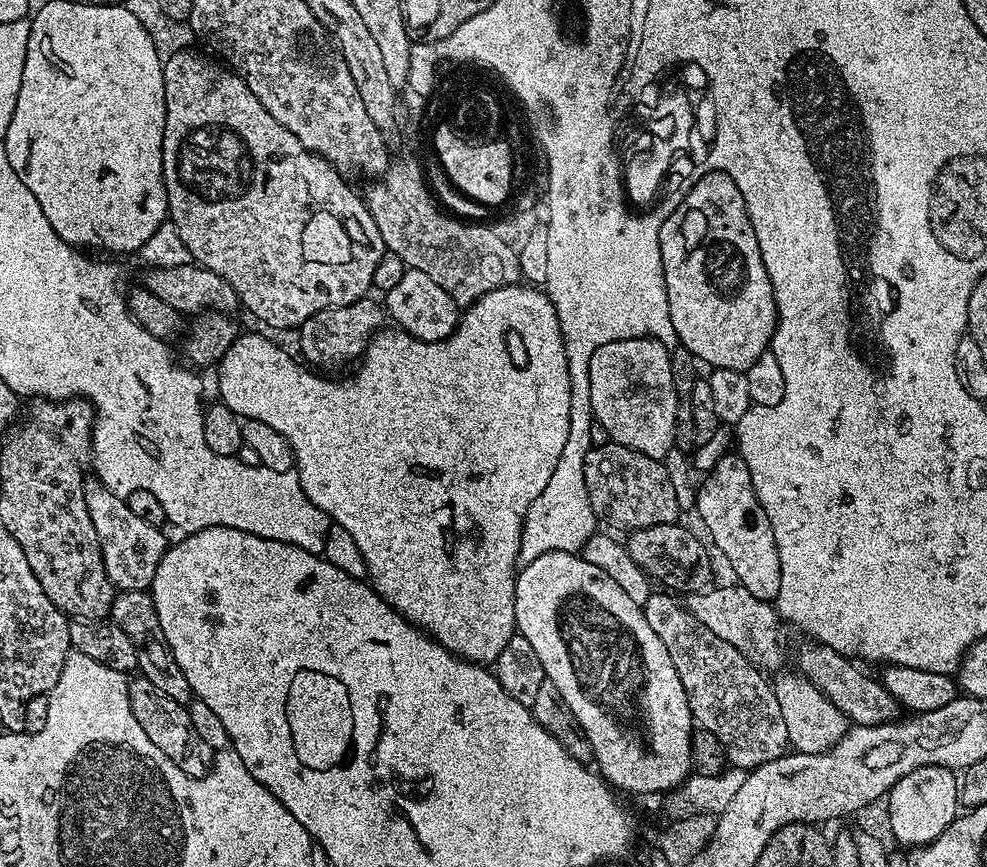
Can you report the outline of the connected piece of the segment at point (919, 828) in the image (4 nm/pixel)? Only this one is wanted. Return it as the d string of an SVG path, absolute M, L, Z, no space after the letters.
M922 766L903 776L886 797L888 824L892 832L904 844L923 846L941 836L958 815L956 803L962 800L958 776L951 768Z

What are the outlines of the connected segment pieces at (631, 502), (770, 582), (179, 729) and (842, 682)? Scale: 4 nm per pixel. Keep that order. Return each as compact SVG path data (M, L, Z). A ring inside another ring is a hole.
M603 443L588 451L584 467L586 494L590 494L590 506L596 512L597 521L604 523L605 520L625 530L677 523L682 513L663 463L621 444Z
M739 454L724 456L708 472L704 485L699 485L696 494L695 515L700 516L708 536L712 539L711 547L721 552L732 567L735 583L741 584L754 598L775 601L782 586L782 566L778 558L778 546L774 542L774 530L770 526L770 518L766 518L766 510L762 510L762 502L758 502L758 494L750 482L750 470L746 470L746 462Z
M143 676L133 677L129 681L128 697L130 698L131 713L145 731L146 738L149 738L150 742L162 751L162 754L170 758L188 777L208 775L215 763L216 752L199 737L198 730L194 729L185 705L162 694L152 682Z
M808 642L808 645L797 654L796 660L800 663L799 675L810 681L830 702L834 702L834 706L838 706L853 725L878 726L901 719L902 707L884 683L877 677L875 680L874 677L867 676L859 668L859 663L853 662L841 652L836 652L825 644Z

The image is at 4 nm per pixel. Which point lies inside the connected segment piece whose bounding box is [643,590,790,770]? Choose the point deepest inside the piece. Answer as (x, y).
(728, 695)

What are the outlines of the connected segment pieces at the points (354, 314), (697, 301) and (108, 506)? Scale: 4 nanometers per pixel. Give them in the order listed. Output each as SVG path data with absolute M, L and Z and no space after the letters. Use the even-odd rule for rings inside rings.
M372 298L355 300L346 306L327 308L306 318L306 322L300 325L298 335L300 335L301 353L299 352L299 355L312 366L317 366L316 364L344 364L347 360L352 359L355 361L357 358L363 357L364 349L368 347L368 341L381 331L385 324L385 309L381 305L379 308Z
M708 172L685 194L682 202L677 204L674 211L666 218L666 222L662 222L660 253L662 254L662 270L666 282L666 298L670 306L670 322L674 322L679 347L690 350L690 354L694 354L701 365L708 364L709 369L725 368L742 372L754 362L758 362L761 354L769 351L772 335L776 333L776 299L772 293L772 283L766 274L766 266L762 262L762 254L758 250L758 238L754 234L754 226L748 217L746 202L742 198L734 178L730 178L724 172Z
M92 478L85 483L86 506L90 510L90 518L94 522L94 530L98 530L102 562L106 566L106 574L112 587L122 592L148 592L154 582L154 574L158 570L158 562L162 562L164 551L170 547L170 540L160 533L161 529L150 522L142 522L135 514L130 514L130 506L123 496L115 496L105 484Z

